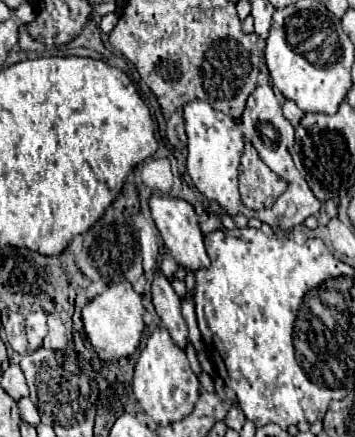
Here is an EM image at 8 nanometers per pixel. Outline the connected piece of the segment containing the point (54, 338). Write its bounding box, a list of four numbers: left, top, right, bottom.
[44,316,68,350]

